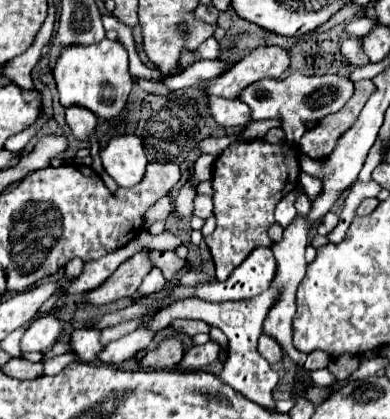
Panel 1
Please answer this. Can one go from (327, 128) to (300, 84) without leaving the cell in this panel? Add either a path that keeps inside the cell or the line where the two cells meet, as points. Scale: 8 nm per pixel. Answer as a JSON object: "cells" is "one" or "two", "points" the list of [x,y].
{"cells":"two","points":[[317,122],[320,122],[320,119],[326,118],[328,115],[337,113],[348,103],[354,94],[354,82]]}

